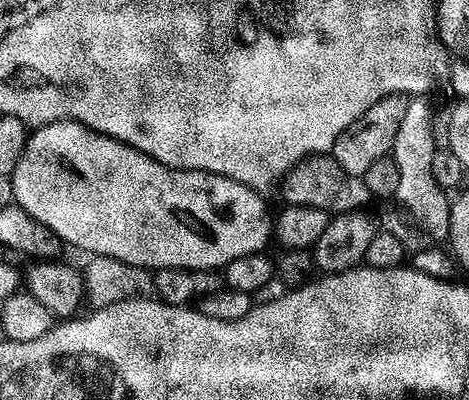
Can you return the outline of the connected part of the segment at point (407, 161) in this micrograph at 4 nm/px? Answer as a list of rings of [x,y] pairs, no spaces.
[[[413,96],[409,98],[407,113],[399,123],[399,132],[395,135],[395,144],[391,157],[399,168],[399,188],[396,201],[401,201],[409,218],[426,234],[426,239],[441,244],[448,239],[451,224],[451,198],[439,184],[435,184],[435,176],[431,172],[431,163],[435,160],[435,152],[439,149],[437,134],[433,131],[433,106],[428,97]]]

